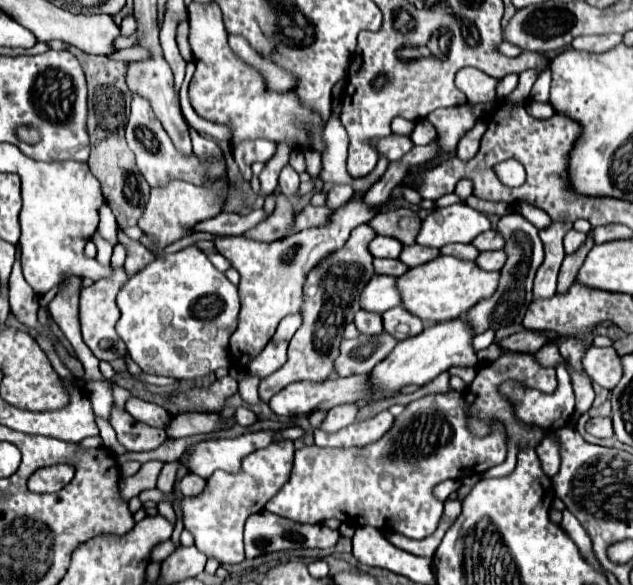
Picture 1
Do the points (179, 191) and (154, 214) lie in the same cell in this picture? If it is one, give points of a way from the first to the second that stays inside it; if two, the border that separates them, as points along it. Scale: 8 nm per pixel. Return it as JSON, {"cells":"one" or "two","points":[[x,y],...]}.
{"cells":"one","points":[[166,203]]}

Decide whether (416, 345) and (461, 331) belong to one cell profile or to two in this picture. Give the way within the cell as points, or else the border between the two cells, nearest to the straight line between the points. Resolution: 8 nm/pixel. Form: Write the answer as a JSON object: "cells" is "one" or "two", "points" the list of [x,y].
{"cells":"one","points":[[448,346]]}

